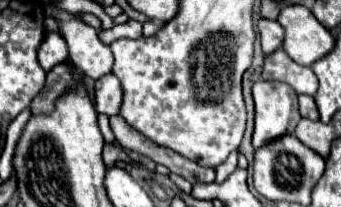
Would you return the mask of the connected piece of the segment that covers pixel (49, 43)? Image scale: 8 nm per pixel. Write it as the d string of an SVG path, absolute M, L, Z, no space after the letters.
M46 33L40 49L38 49L38 63L48 73L52 67L64 63L68 59L66 41L58 33Z

